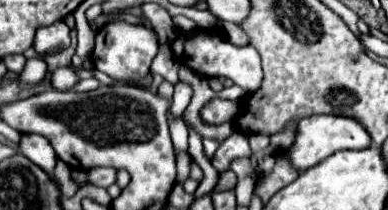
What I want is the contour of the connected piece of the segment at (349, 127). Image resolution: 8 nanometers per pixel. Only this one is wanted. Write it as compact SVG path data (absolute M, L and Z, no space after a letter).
M311 115L297 123L297 133L293 145L287 149L287 159L297 171L305 171L329 155L343 151L343 149L367 149L371 147L371 137L363 129L359 121L337 117L337 115Z

